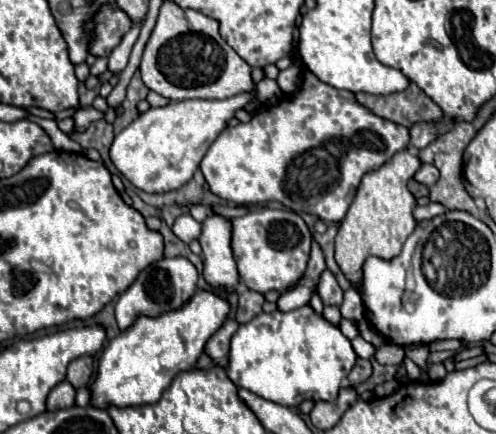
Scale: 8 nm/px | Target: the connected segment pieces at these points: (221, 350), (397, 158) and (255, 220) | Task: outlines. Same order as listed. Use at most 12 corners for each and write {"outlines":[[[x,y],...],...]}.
{"outlines":[[[226,319],[208,339],[204,353],[220,367],[228,365],[230,339],[238,323]],[[404,149],[360,189],[338,229],[336,263],[356,289],[374,255],[400,253],[414,231]],[[294,211],[232,223],[248,289],[286,291],[306,271],[312,233]]]}

